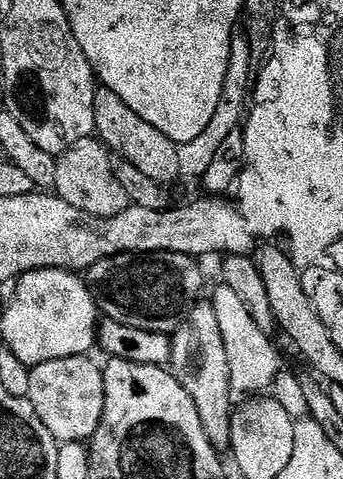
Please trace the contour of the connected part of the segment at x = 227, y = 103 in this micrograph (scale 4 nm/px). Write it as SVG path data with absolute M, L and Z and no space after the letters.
M235 28L230 44L228 75L224 79L224 91L220 91L220 104L216 106L216 115L212 115L208 127L204 127L204 132L197 139L192 139L192 143L187 145L178 146L178 171L183 178L201 179L204 171L208 171L212 158L216 156L220 143L224 143L228 139L228 135L235 133L239 126L243 124L244 114L248 109L248 98L252 93L252 73L250 77L250 69L252 70L253 65L254 60L250 54L250 38L245 28Z

